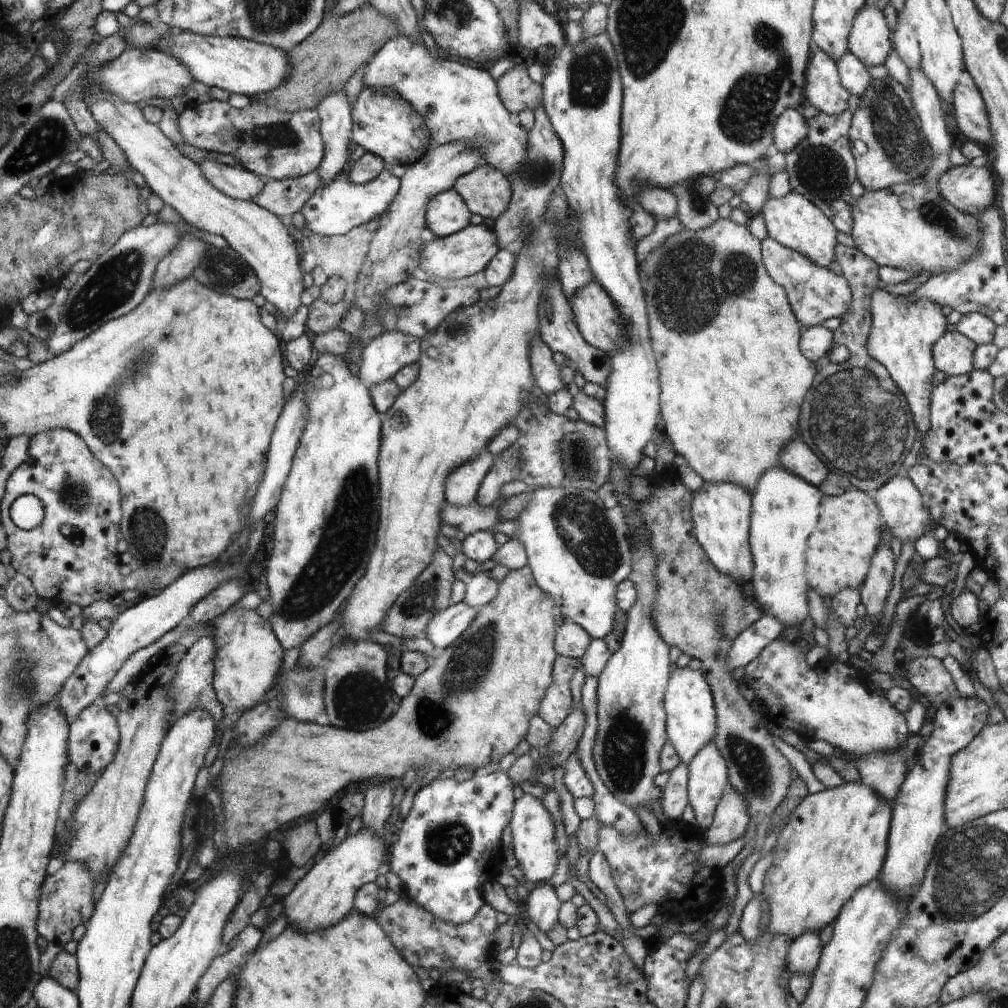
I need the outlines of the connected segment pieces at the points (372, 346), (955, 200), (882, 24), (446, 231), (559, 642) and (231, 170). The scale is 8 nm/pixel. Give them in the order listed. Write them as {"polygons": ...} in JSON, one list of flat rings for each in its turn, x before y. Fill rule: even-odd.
{"polygons":[[[384,330,364,345,358,378,372,388,393,379,402,368,419,363,420,354,420,341,396,330]],[[972,164,952,165,939,179,937,188,944,200,968,215,980,215,994,204,994,186,988,165,981,168]],[[867,3,852,22,849,52,864,66,884,65,892,50,891,32,882,12]],[[452,188,431,199,426,218,426,228,436,238,448,237,468,227,470,211,458,192]],[[566,621,555,635,555,652,561,656,581,661,590,645,591,637,578,624]],[[210,157,200,164,206,179,227,196,242,201,250,201,264,187,264,178,240,167,226,166,224,162]]]}

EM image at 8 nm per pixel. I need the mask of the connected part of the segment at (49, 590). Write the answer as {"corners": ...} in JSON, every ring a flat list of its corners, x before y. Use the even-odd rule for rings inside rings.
{"corners":[[62,428,45,431,31,438,29,456,32,460,14,470,7,482,7,493,1,502,1,518,10,541,8,548,13,555,12,567,16,573,23,573,34,582,40,598,52,601,57,606,75,603,86,609,96,602,111,601,129,591,136,590,146,593,146,596,149,595,147,591,150,594,163,591,190,571,178,564,172,564,163,568,144,565,142,570,136,570,130,576,122,572,122,554,118,550,118,532,124,516,120,484,112,470,95,456,95,452,82,436],[25,495,38,496,46,508,46,520,35,530,23,530,12,517,12,506,18,498]]}

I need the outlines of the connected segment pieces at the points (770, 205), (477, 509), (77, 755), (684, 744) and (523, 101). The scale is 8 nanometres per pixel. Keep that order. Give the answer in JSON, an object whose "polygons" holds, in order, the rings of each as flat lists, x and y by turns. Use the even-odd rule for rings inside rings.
{"polygons":[[[793,191,783,197,770,197,761,209,761,217,766,223,768,237,787,247,806,255,820,267,828,267,835,260,836,228,830,219,810,200]],[[474,501,468,506,443,504,440,518,446,525,455,526,466,537,479,531,489,531,501,519,497,516,497,508,489,505,482,507]],[[103,703,91,705,77,722,71,724,71,762,78,770,90,771,100,778,108,766,117,758,120,751,121,725,119,718,114,716]],[[676,668,672,672,663,697,663,710,667,712,667,734,670,745,686,765,695,758,718,732,718,712,708,679,701,670]],[[523,64,516,65,497,81,500,101,513,117,525,109,533,112,538,105,542,107,543,104,543,89,529,77,527,69]]]}

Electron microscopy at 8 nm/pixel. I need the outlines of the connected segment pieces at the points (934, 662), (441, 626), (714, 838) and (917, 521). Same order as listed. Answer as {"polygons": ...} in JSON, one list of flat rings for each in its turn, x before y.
{"polygons":[[[933,657,916,658,900,663,898,668,918,694,923,694,932,703,935,711,951,695,958,693,950,674,942,666,942,660]],[[463,601,440,611,428,622,425,638,432,642,436,649,450,648,471,627,477,612]],[[729,787,724,790,715,811,714,824,707,830,708,845,725,845,746,833,749,825,749,804,742,793]],[[896,474,895,478,887,481,874,494,876,507,879,508,880,515,884,520,884,525,890,528,892,537,900,540,902,544,905,540,916,540,923,535,932,534,936,524,933,522,931,515,923,508,922,492,916,488,910,478]]]}

